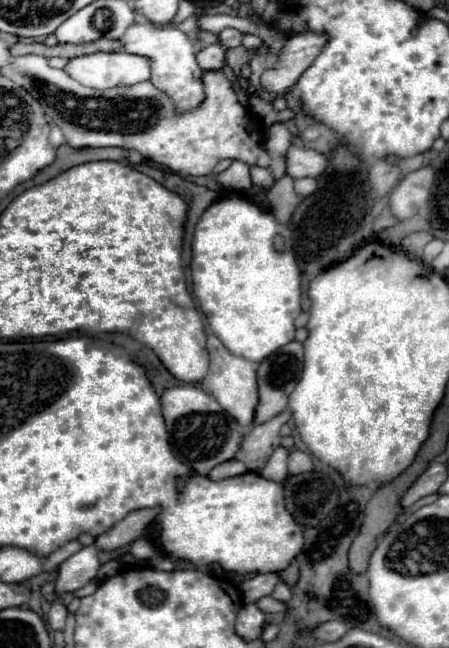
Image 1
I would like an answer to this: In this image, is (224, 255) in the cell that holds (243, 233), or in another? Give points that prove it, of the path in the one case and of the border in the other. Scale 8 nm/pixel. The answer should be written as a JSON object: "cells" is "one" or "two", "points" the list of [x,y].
{"cells":"one","points":[[230,239]]}

